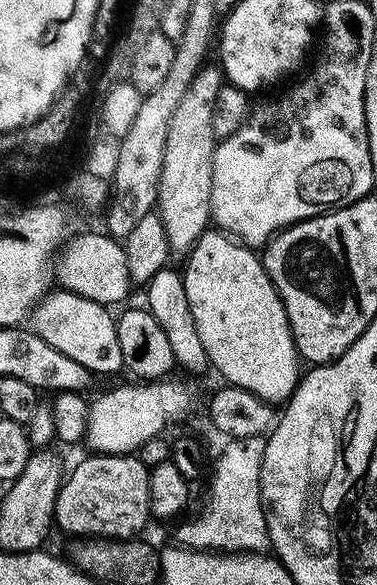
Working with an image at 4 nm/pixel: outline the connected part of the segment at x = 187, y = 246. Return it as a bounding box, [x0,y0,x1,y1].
[156,67,223,254]

